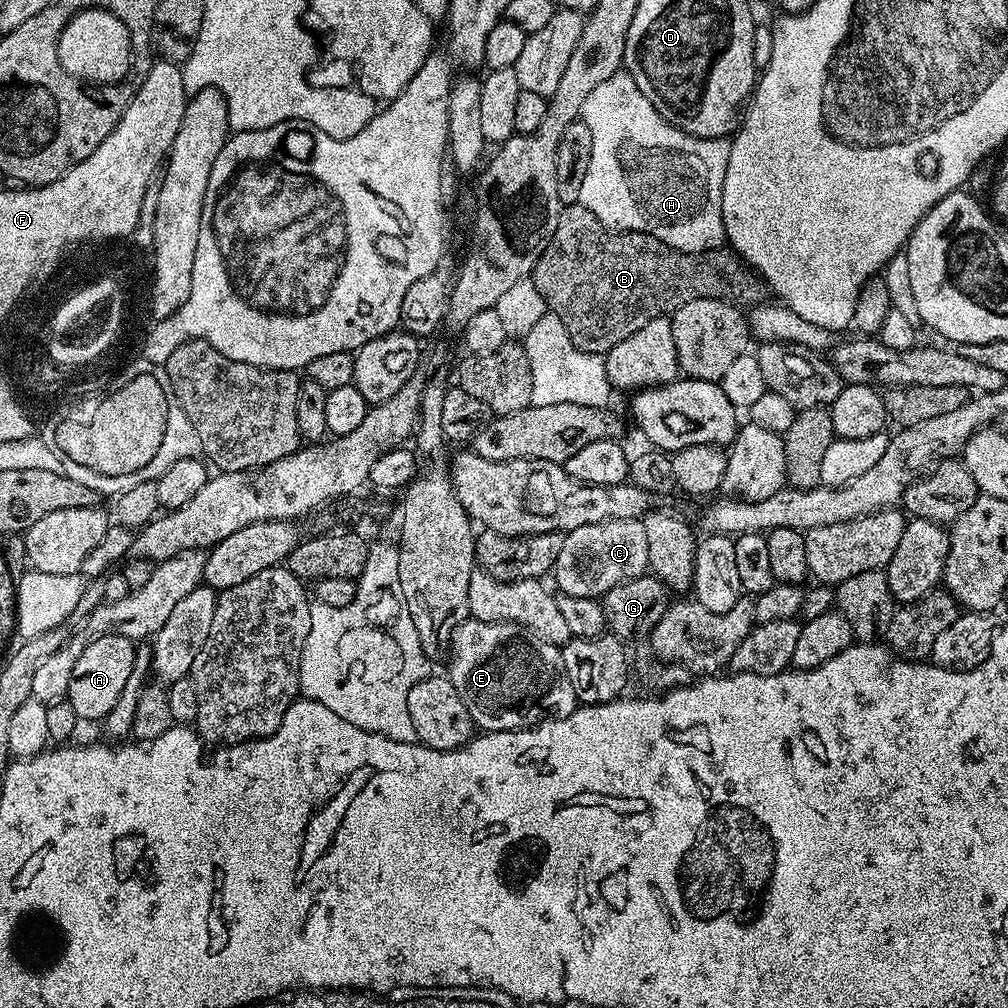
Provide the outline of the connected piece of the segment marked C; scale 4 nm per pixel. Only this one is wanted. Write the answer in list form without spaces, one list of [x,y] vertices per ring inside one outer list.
[[[643,519],[607,520],[594,522],[594,526],[578,526],[578,530],[565,535],[554,577],[563,595],[594,600],[604,597],[614,586],[643,576],[648,571],[648,547]]]

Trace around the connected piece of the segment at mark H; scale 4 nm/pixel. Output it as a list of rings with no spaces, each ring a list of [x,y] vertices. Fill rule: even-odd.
[[[624,70],[615,72],[610,78],[606,78],[606,82],[602,82],[602,86],[594,86],[590,98],[586,98],[584,103],[582,119],[585,126],[590,130],[592,149],[590,150],[590,166],[586,166],[586,174],[580,179],[579,203],[584,204],[586,210],[590,210],[590,214],[594,214],[594,218],[599,224],[613,232],[650,234],[661,240],[666,246],[670,246],[679,252],[705,252],[707,248],[718,248],[725,243],[724,223],[722,222],[722,182],[732,149],[732,145],[727,139],[707,140],[706,138],[698,138],[678,130],[670,122],[666,122],[666,118],[662,118],[662,114],[658,114],[658,110],[654,110],[654,106],[650,106],[650,98],[646,98],[642,94],[642,90],[638,90],[634,78]]]

